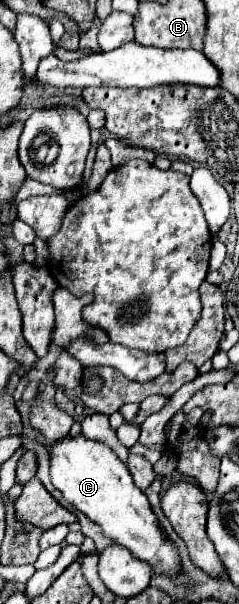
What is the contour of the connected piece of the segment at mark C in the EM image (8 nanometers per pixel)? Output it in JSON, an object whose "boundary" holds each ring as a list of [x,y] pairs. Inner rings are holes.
{"boundary":[[[62,436],[50,444],[50,480],[56,490],[92,522],[102,526],[104,536],[128,548],[132,556],[148,562],[156,574],[176,576],[180,570],[178,550],[164,536],[146,494],[132,482],[128,466],[102,442],[86,436]]]}

